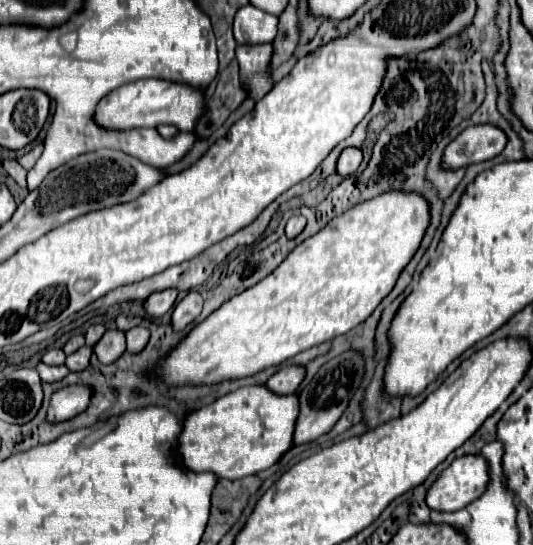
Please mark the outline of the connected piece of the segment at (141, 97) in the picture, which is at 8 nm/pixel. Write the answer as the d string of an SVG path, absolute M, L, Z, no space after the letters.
M149 78L149 80L129 82L109 92L107 98L103 98L97 104L93 120L97 122L97 126L105 126L105 130L157 128L159 124L173 124L181 132L193 132L193 126L197 124L197 118L201 116L203 108L205 108L203 92L199 92L197 88Z

